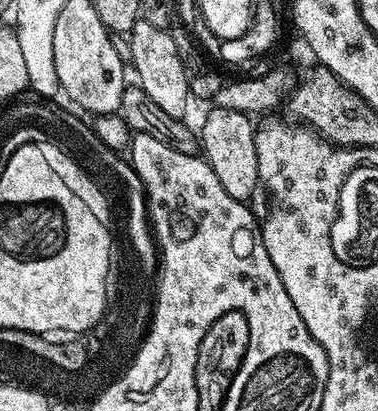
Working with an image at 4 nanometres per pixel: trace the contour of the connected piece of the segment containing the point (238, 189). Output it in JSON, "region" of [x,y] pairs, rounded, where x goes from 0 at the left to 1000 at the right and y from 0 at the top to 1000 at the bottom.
{"region":[[[574,258],[556,260],[550,273],[550,285],[540,292],[540,304],[524,311],[524,338],[529,345],[529,358],[534,363],[534,377],[542,389],[550,392],[556,414],[566,414],[566,423],[577,423],[577,443],[587,443],[587,453],[598,460],[598,472],[608,472],[608,482],[622,487],[643,487],[648,491],[664,489],[664,477],[675,472],[677,457],[683,467],[683,450],[688,448],[688,426],[683,423],[683,380],[677,375],[677,358],[672,355],[672,336],[677,333],[669,285],[651,273],[632,273],[619,265],[579,263]]]}

